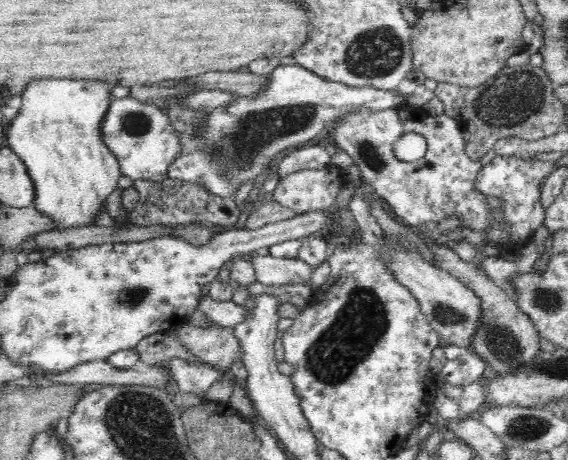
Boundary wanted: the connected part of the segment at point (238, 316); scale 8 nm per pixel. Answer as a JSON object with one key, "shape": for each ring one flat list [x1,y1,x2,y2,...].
{"shape":[[210,295,200,296,198,308,205,311,213,322,225,328,235,328,243,324,249,316,246,305,238,305,233,301,215,302]]}

